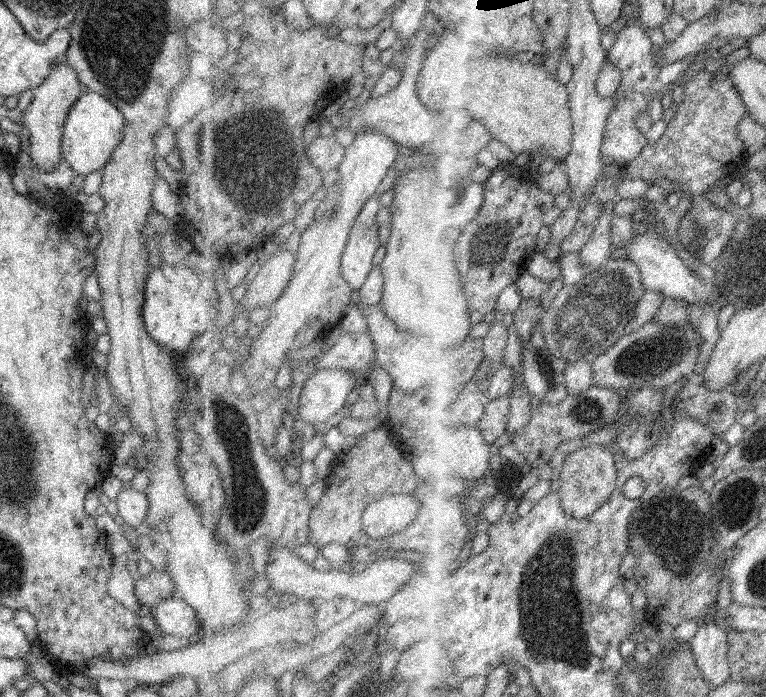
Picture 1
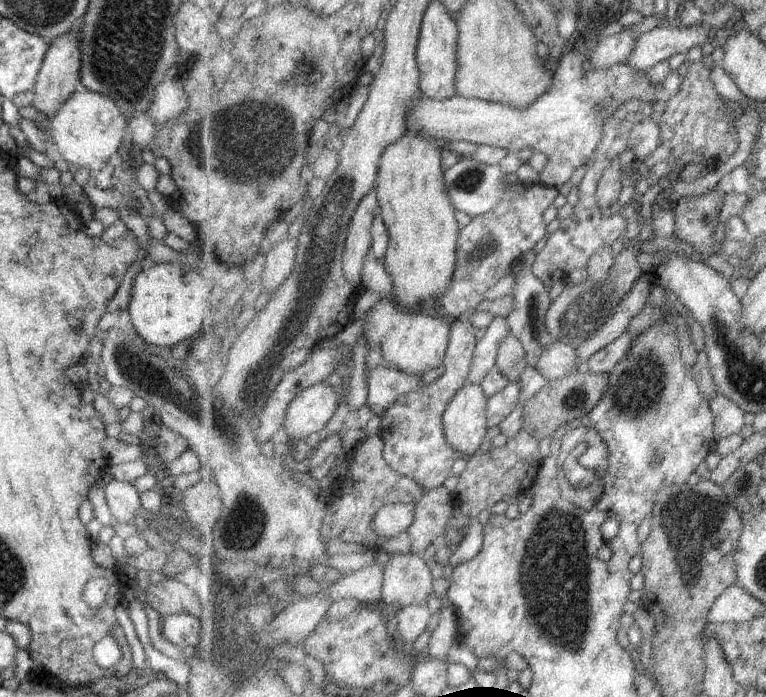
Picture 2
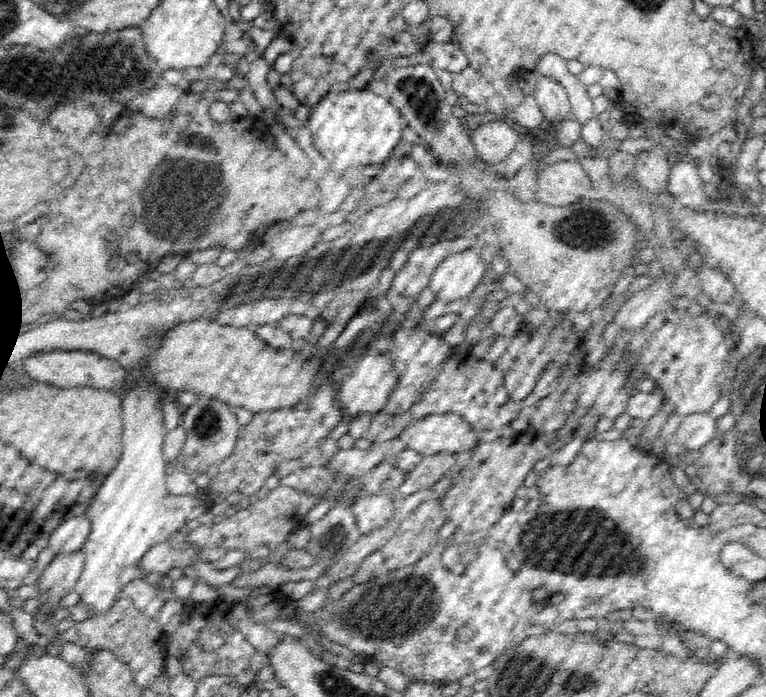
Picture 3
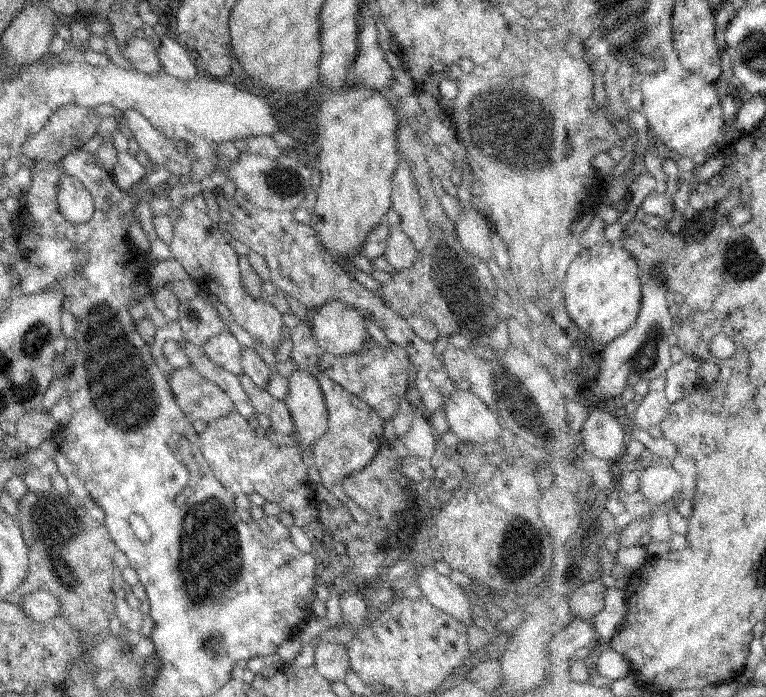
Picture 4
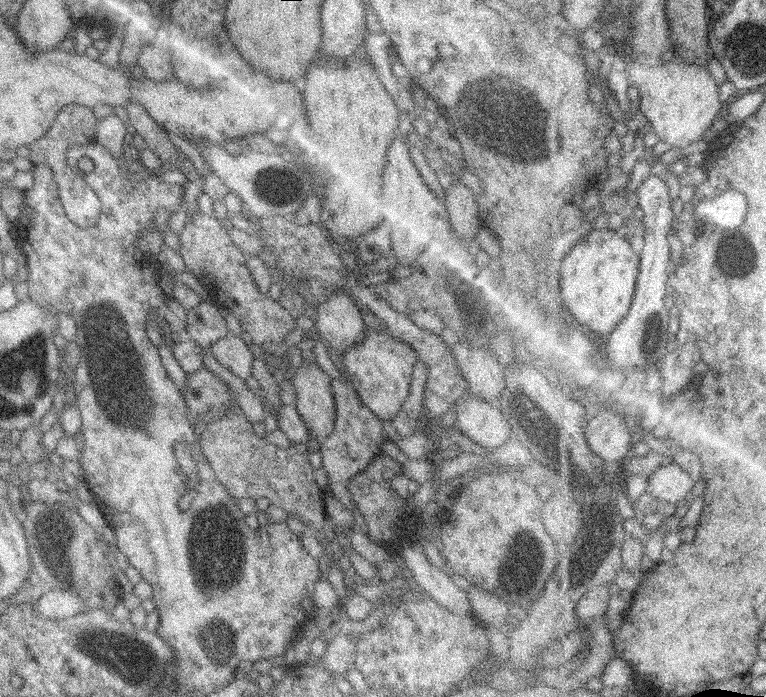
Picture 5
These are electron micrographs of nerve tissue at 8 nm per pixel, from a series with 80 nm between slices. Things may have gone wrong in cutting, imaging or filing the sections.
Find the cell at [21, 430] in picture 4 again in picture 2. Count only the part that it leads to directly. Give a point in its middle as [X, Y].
[729, 419]

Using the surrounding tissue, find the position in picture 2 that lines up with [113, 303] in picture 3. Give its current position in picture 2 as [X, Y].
[363, 75]

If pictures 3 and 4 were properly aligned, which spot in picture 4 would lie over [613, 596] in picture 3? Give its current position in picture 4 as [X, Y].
[159, 602]

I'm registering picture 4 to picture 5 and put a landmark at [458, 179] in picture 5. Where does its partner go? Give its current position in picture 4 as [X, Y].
[464, 183]

